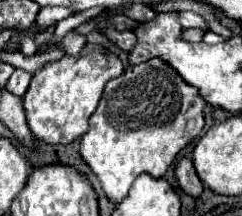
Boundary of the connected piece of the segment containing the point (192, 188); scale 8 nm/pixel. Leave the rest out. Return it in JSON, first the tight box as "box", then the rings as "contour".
{"box":[174,159,204,197],"contour":[[[180,159],[180,161],[176,163],[174,177],[176,177],[180,189],[182,189],[186,195],[192,195],[192,197],[200,197],[200,195],[202,195],[204,185],[202,185],[202,181],[198,179],[196,169],[194,169],[194,165],[192,165],[190,159]]]}

